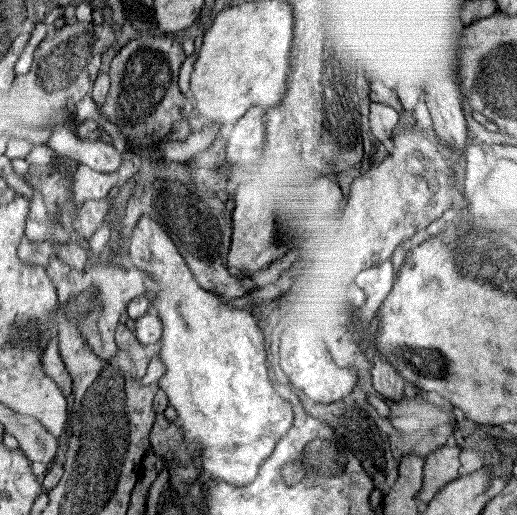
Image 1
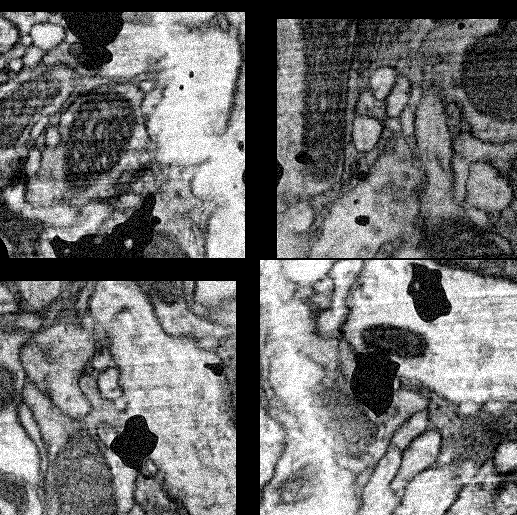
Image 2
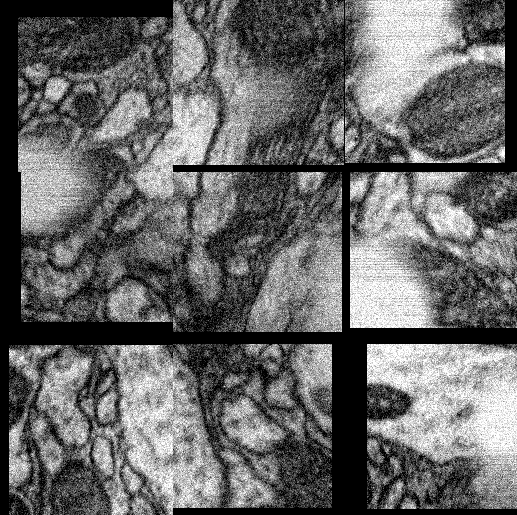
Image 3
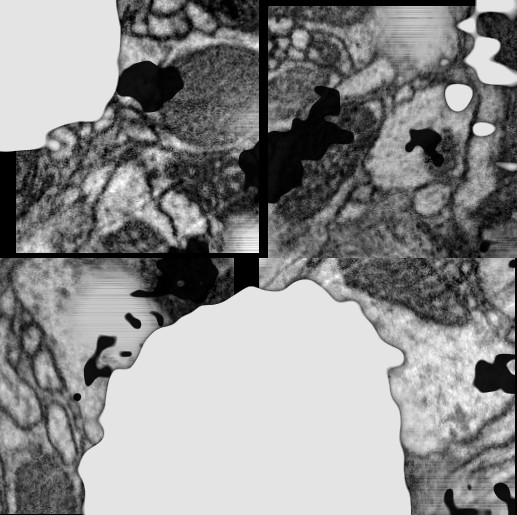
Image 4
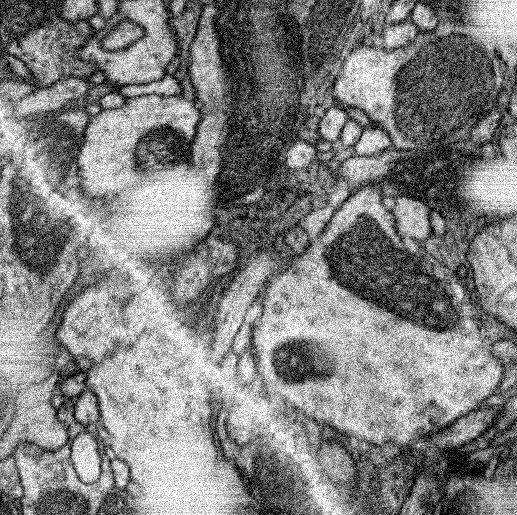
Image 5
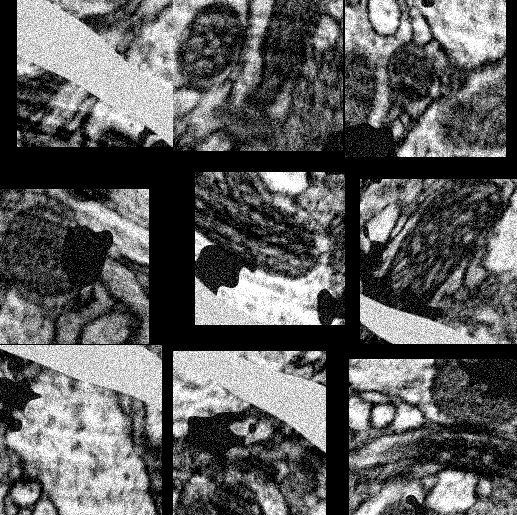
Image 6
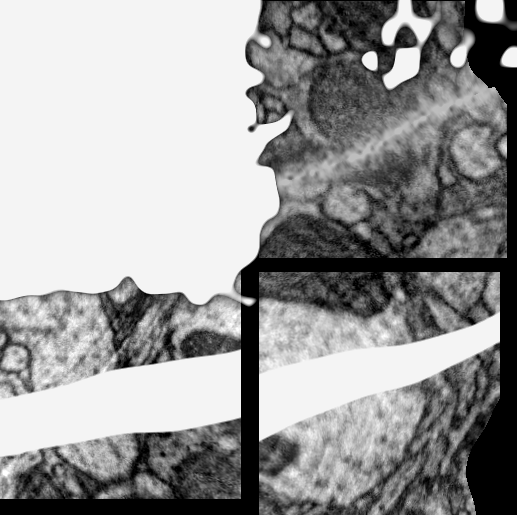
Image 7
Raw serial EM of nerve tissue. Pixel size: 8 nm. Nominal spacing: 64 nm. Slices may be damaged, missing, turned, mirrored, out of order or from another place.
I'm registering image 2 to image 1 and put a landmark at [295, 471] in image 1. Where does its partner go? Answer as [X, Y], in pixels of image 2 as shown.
[296, 492]

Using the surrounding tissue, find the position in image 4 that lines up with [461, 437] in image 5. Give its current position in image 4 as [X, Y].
[488, 440]

